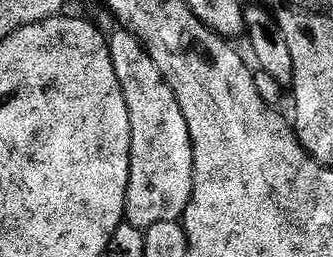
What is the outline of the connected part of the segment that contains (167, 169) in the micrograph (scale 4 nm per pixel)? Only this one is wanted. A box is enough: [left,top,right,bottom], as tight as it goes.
[110,31,195,230]

